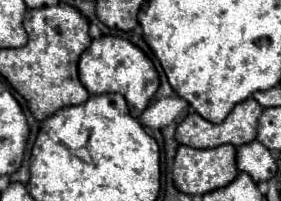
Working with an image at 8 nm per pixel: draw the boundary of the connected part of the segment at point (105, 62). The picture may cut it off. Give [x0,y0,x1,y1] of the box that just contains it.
[78,34,160,118]

